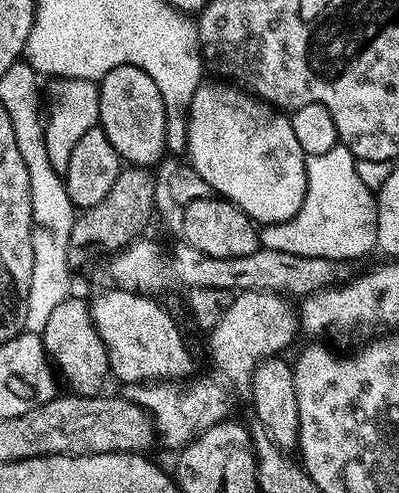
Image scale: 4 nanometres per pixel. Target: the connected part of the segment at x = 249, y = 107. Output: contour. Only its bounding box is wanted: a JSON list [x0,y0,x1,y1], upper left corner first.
[185,78,307,225]

